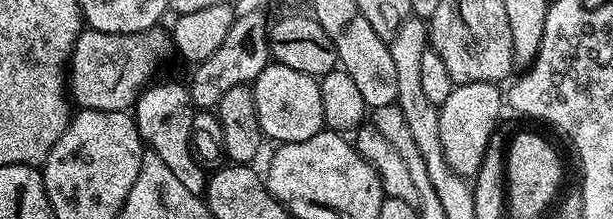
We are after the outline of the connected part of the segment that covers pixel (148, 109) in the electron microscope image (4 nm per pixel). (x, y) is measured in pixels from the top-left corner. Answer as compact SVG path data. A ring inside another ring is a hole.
M157 82L148 85L133 107L133 117L143 138L144 147L150 153L161 156L165 164L169 164L173 176L181 180L184 188L202 195L206 191L209 174L195 159L195 153L191 150L191 129L196 111L193 109L188 87L179 82Z

